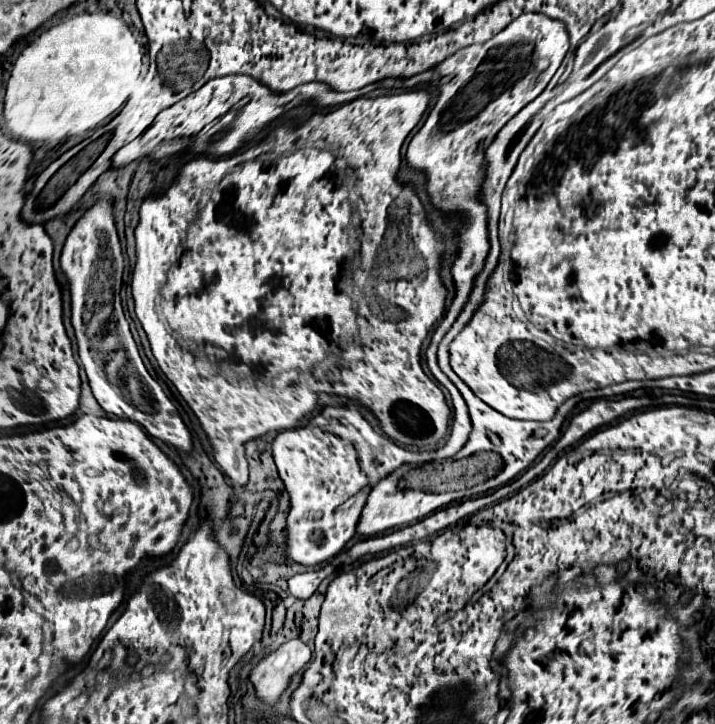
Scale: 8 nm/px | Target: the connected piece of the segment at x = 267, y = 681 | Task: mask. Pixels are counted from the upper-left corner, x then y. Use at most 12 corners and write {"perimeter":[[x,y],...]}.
{"perimeter":[[290,639],[268,653],[252,671],[256,693],[276,705],[310,649]]}

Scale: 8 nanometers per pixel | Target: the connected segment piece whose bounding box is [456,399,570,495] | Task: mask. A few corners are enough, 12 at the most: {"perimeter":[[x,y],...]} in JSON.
{"perimeter":[[570,399],[552,421],[498,415],[496,431],[474,427],[456,459],[494,451],[504,469],[476,495],[526,471],[560,437]]}

